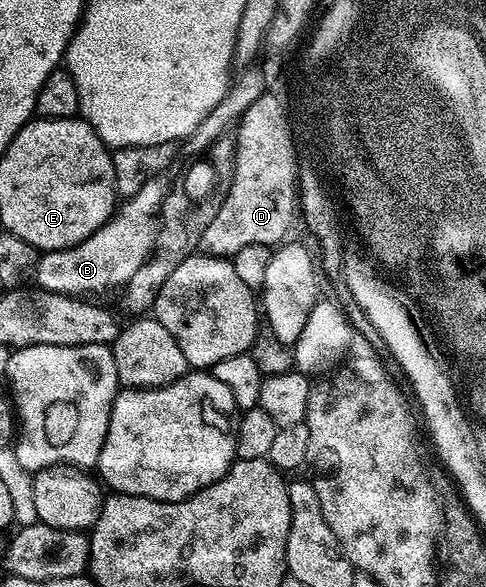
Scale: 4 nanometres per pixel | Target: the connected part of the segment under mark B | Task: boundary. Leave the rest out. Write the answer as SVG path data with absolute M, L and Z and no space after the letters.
M117 207L118 218L114 222L109 220L90 238L86 238L81 244L75 244L72 248L63 248L57 252L45 252L36 261L34 269L34 280L37 280L39 287L45 292L56 292L58 295L75 296L79 298L96 298L94 296L104 296L107 292L112 292L115 288L123 289L138 274L138 270L150 259L155 247L158 235L158 217L154 214L142 216L140 218L128 218L122 216L124 209Z

